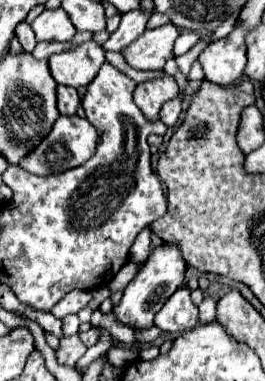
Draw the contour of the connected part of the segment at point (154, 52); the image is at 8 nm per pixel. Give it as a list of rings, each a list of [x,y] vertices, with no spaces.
[[[166,23],[158,29],[144,31],[126,51],[124,59],[134,69],[162,69],[168,59],[174,57],[174,41],[180,35],[174,23]]]

